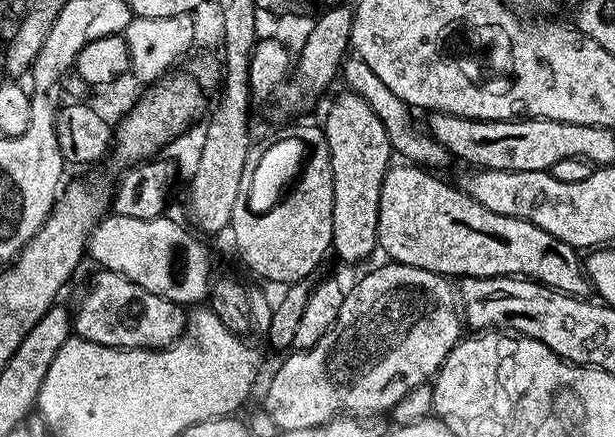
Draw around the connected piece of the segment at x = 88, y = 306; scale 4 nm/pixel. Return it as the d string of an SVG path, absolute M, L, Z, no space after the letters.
M101 269L95 270L95 272L94 284L83 293L78 308L73 308L72 311L72 331L77 338L105 347L148 351L160 351L171 347L173 343L182 338L186 330L188 315L179 304L168 301L164 297L156 297L156 293L148 293L148 289L136 285L136 281L128 281L128 277L124 277L120 273Z

